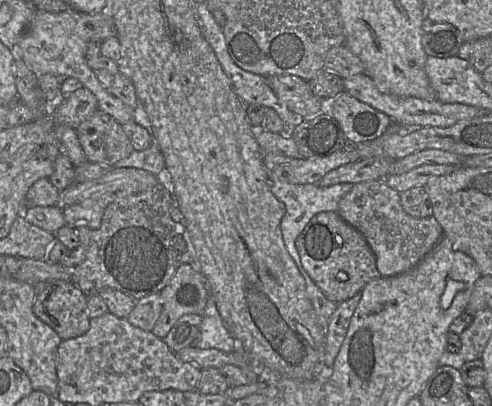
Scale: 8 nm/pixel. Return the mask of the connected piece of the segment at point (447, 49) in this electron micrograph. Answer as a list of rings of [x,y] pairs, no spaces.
[[[425,17],[422,28],[422,45],[427,55],[440,58],[457,56],[464,39],[452,24]]]

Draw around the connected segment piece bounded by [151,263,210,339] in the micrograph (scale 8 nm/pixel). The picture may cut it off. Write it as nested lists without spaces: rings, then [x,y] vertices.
[[[191,263],[182,264],[159,293],[162,311],[151,332],[161,339],[167,336],[181,316],[202,315],[210,297],[203,275]]]

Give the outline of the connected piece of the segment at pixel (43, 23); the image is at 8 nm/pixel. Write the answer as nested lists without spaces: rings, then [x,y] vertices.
[[[34,9],[27,28],[18,41],[14,52],[35,75],[54,74],[63,78],[78,79],[82,86],[89,89],[96,97],[98,109],[109,114],[120,125],[136,122],[141,125],[135,109],[123,103],[105,89],[97,79],[95,72],[86,64],[86,51],[91,41],[102,42],[116,36],[112,17],[102,13],[89,14],[69,9],[64,12],[50,13]]]

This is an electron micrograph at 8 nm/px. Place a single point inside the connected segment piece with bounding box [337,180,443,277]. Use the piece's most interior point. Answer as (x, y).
(399, 241)

